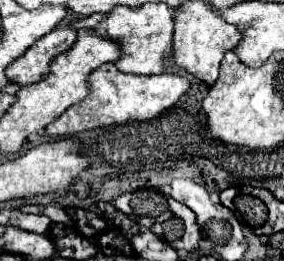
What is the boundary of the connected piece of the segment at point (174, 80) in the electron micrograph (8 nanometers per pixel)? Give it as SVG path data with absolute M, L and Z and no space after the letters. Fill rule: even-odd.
M105 63L93 71L91 93L69 107L61 117L45 127L47 135L73 135L79 131L103 127L103 125L121 125L127 121L149 121L157 117L161 111L169 109L179 101L181 95L189 91L189 79L177 73L161 73L161 75L131 75L121 73L115 63Z

